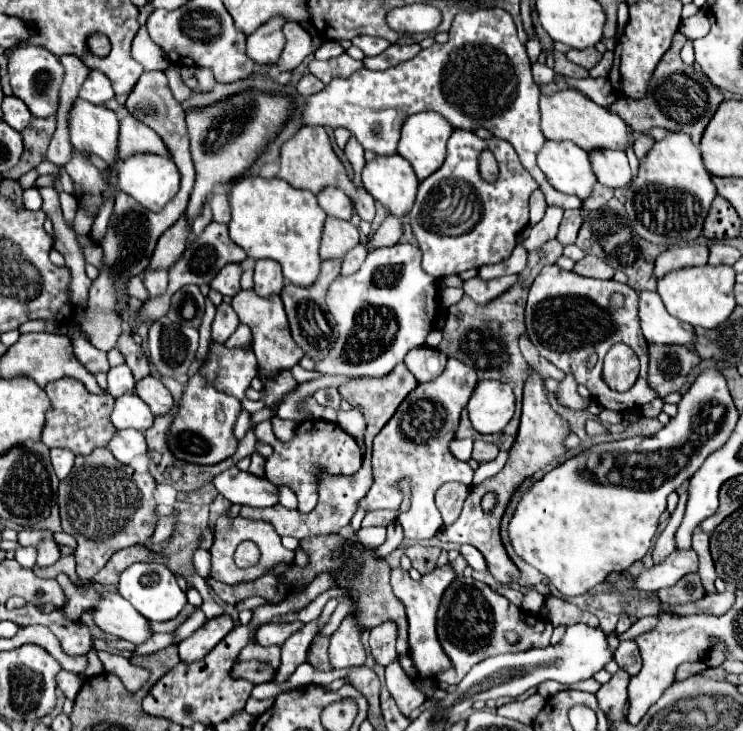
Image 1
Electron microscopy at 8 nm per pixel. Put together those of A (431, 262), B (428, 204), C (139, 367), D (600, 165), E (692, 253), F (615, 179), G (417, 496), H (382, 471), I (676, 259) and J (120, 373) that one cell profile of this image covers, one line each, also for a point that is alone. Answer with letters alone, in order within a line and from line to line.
A B
C
D F
E I
G H
J

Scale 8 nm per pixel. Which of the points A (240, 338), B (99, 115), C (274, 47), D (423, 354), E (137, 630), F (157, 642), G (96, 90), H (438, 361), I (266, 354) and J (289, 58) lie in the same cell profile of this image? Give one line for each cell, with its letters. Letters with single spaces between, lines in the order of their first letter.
A
B
C
D H
E
F
G
I
J

